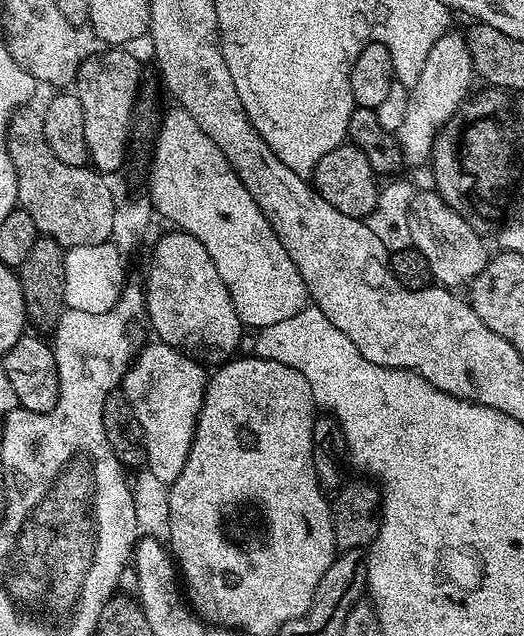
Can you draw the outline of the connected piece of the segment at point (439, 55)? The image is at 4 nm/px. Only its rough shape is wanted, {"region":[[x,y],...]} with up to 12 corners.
{"region":[[447,31],[409,86],[396,134],[407,162],[471,96],[476,74],[461,32]]}

